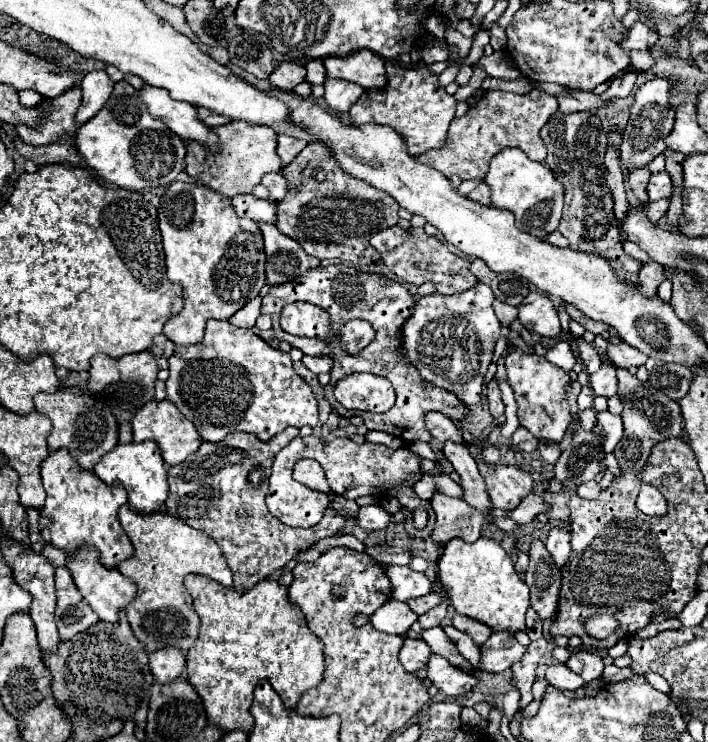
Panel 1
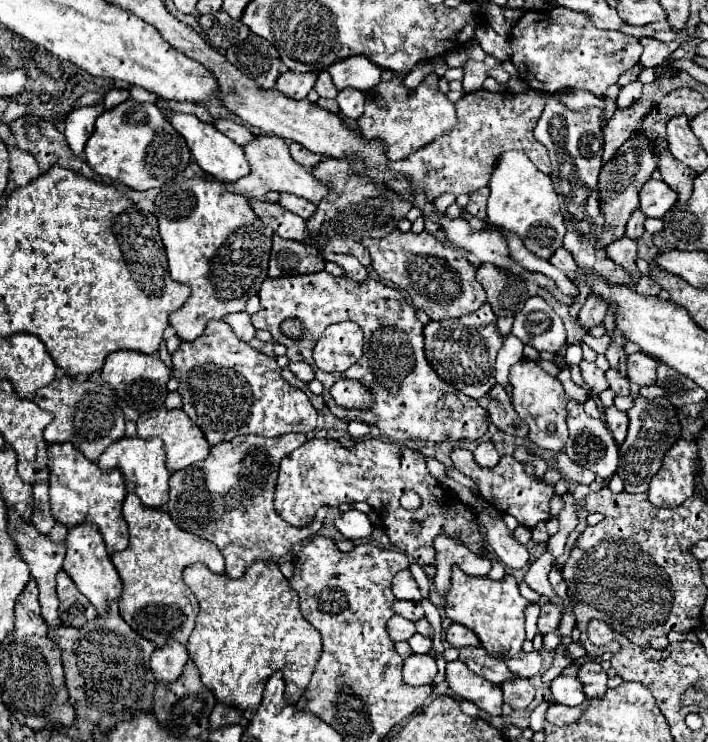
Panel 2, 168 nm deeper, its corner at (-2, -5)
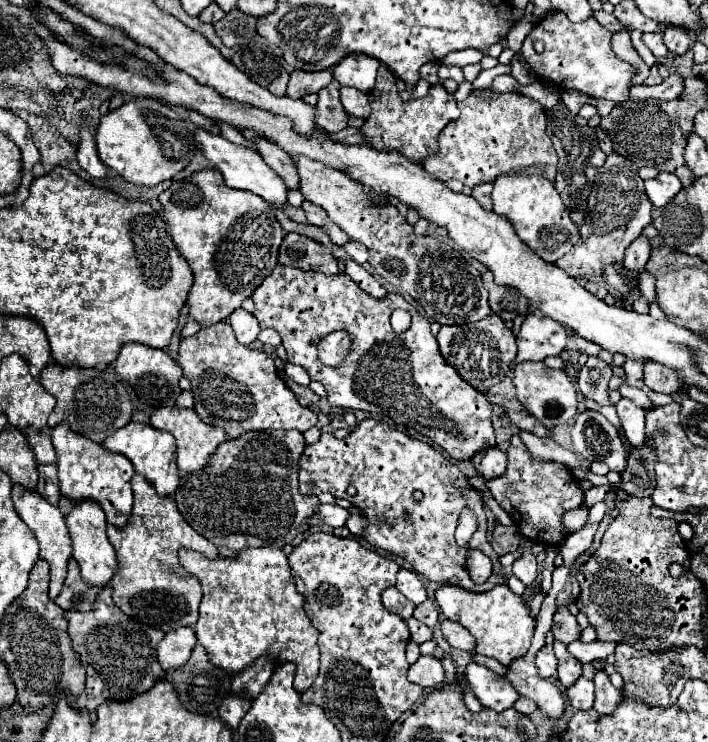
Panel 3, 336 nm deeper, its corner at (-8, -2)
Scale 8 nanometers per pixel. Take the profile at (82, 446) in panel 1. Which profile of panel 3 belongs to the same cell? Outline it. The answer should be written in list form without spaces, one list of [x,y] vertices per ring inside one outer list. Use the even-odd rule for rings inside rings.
[[[52,364],[46,366],[46,370],[40,374],[40,384],[56,398],[56,406],[48,416],[50,428],[60,422],[68,422],[74,432],[102,444],[116,430],[124,428],[132,418],[132,402],[124,388],[124,380],[112,368],[64,368],[60,364]]]

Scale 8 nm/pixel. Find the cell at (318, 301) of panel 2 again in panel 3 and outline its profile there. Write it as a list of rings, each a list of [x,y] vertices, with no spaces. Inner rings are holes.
[[[276,266],[272,274],[256,288],[252,294],[252,300],[256,302],[254,316],[258,318],[262,328],[274,328],[278,330],[282,338],[282,346],[288,352],[288,362],[298,364],[308,370],[312,380],[318,380],[326,388],[326,398],[332,408],[350,408],[350,410],[364,410],[370,414],[384,414],[394,420],[398,426],[416,426],[420,424],[422,430],[444,450],[448,450],[450,458],[458,460],[468,460],[476,452],[484,450],[486,446],[496,444],[494,440],[494,428],[492,428],[492,406],[486,400],[482,392],[476,388],[468,386],[456,374],[452,366],[444,362],[438,350],[438,342],[434,334],[430,332],[430,320],[422,316],[410,302],[406,302],[400,294],[386,294],[384,298],[376,300],[368,292],[364,292],[348,274],[340,272],[334,276],[326,276],[322,272],[302,272],[292,266]],[[396,308],[402,308],[412,314],[412,324],[406,332],[396,334],[390,326],[390,316]],[[334,330],[346,330],[354,338],[352,346],[352,356],[346,358],[346,362],[338,368],[324,366],[318,360],[316,354],[316,344],[318,338],[324,336],[324,332],[334,332]],[[444,420],[446,428],[438,428],[436,422]]]

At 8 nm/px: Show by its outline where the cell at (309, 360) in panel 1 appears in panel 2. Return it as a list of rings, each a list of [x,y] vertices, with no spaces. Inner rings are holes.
[[[288,363],[288,369],[304,383],[310,383],[314,379],[314,371],[307,363]]]

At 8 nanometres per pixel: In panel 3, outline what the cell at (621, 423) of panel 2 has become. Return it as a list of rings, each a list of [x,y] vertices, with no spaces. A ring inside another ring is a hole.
[[[622,398],[616,404],[616,410],[618,410],[618,418],[620,418],[620,424],[628,442],[634,446],[640,446],[640,442],[644,442],[646,438],[646,432],[644,432],[646,412],[628,398]]]

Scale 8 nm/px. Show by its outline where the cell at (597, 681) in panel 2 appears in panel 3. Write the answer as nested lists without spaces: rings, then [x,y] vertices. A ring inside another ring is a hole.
[[[598,670],[598,672],[596,672],[594,684],[596,684],[594,708],[596,708],[600,714],[612,714],[612,710],[614,710],[616,704],[620,702],[622,692],[612,686],[610,676],[608,676],[604,670]]]

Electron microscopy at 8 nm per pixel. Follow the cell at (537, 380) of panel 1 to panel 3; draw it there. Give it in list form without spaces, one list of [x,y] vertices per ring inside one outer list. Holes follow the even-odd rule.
[[[520,362],[512,370],[512,378],[514,378],[516,394],[518,394],[518,400],[522,402],[522,406],[536,420],[540,420],[548,430],[562,426],[576,416],[576,408],[578,408],[576,390],[574,390],[572,378],[568,378],[564,370],[552,370],[552,368],[544,366],[542,362]]]

